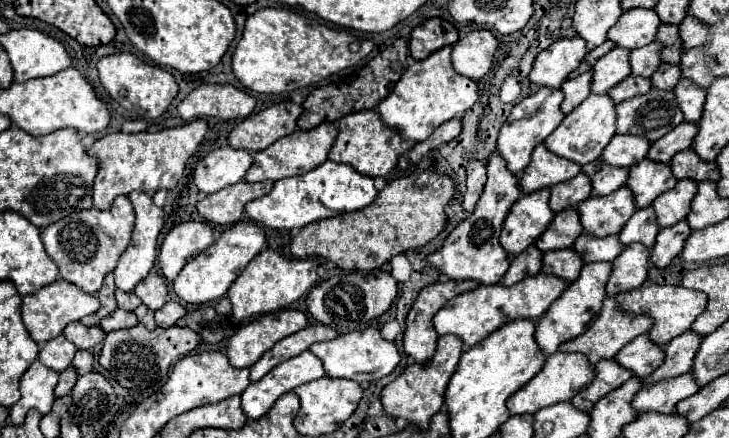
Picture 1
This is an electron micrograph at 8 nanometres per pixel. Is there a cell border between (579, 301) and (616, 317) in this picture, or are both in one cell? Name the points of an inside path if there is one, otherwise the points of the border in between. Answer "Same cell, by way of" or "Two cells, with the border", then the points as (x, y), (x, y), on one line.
Two cells, with the border (558, 350), (561, 343), (574, 339), (587, 330), (587, 327), (600, 315), (606, 296)

